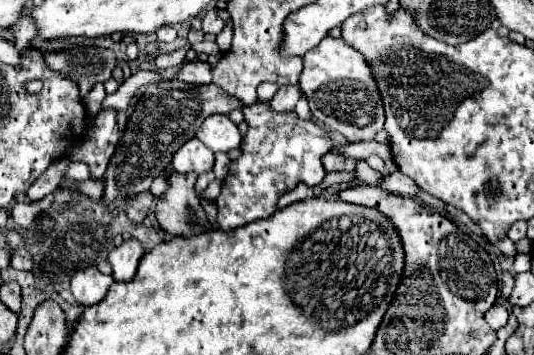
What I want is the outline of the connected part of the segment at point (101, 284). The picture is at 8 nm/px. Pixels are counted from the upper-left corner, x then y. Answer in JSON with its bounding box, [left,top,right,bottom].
[72,268,112,306]

